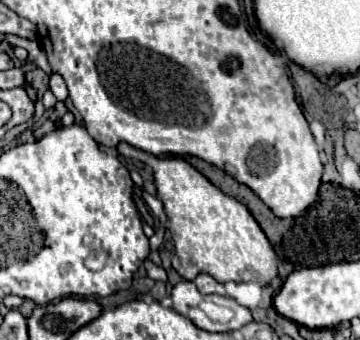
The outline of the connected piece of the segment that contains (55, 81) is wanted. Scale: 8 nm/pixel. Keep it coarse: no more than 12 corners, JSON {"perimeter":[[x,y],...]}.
{"perimeter":[[60,74],[50,76],[50,90],[66,102],[68,90]]}

